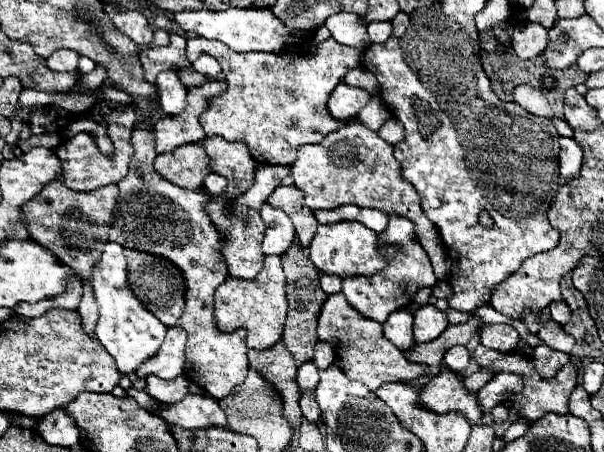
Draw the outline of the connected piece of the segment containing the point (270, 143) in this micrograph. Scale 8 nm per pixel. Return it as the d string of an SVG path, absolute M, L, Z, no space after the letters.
M190 38L188 40L188 60L198 58L200 54L214 56L222 72L228 78L228 90L216 98L208 112L200 116L200 124L206 130L206 136L222 136L226 140L244 140L248 146L252 158L260 164L284 164L290 166L296 160L296 150L302 144L316 144L320 142L328 132L338 130L340 126L346 126L348 120L334 120L328 112L328 98L336 84L340 84L340 78L350 70L362 64L362 50L356 50L352 46L344 46L336 40L324 40L316 46L314 54L264 54L264 52L248 52L238 54L232 52L226 44L218 40L206 40L206 38Z

